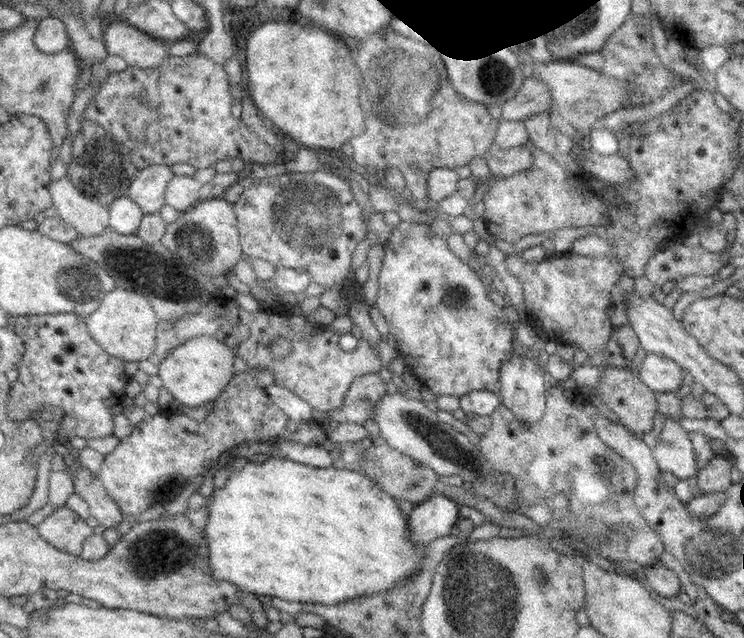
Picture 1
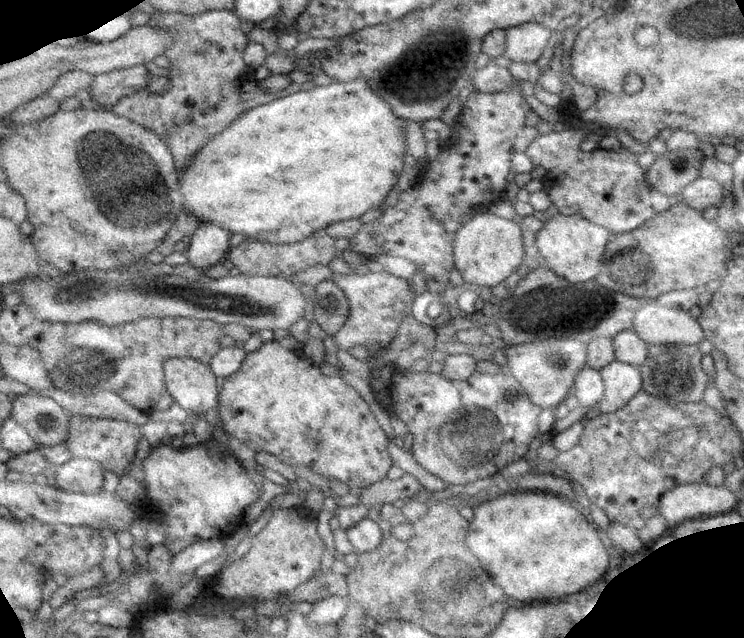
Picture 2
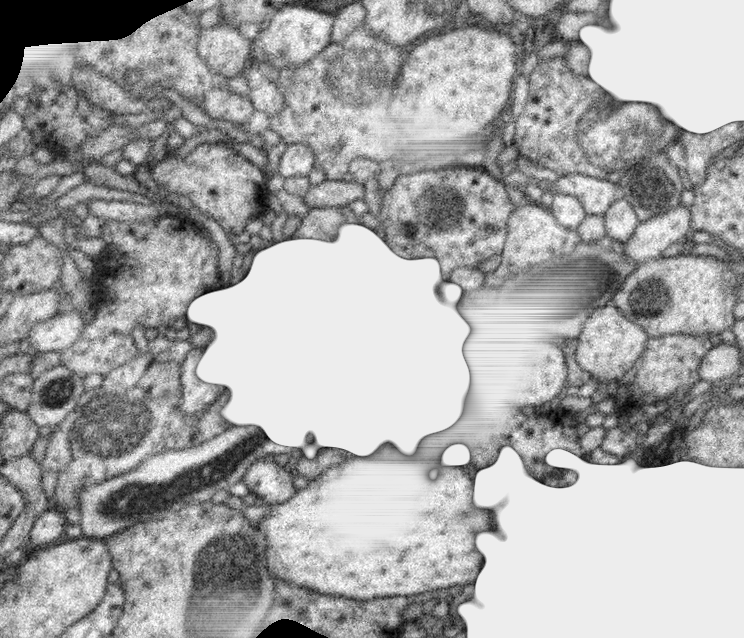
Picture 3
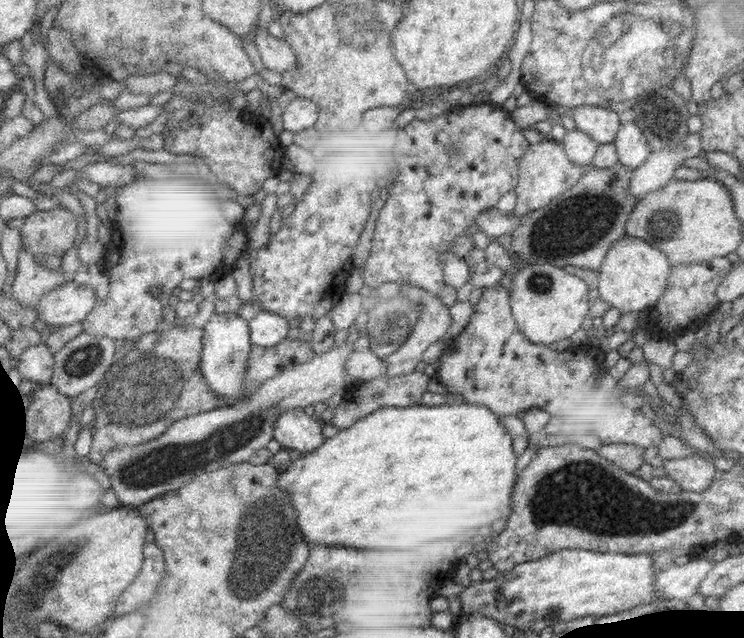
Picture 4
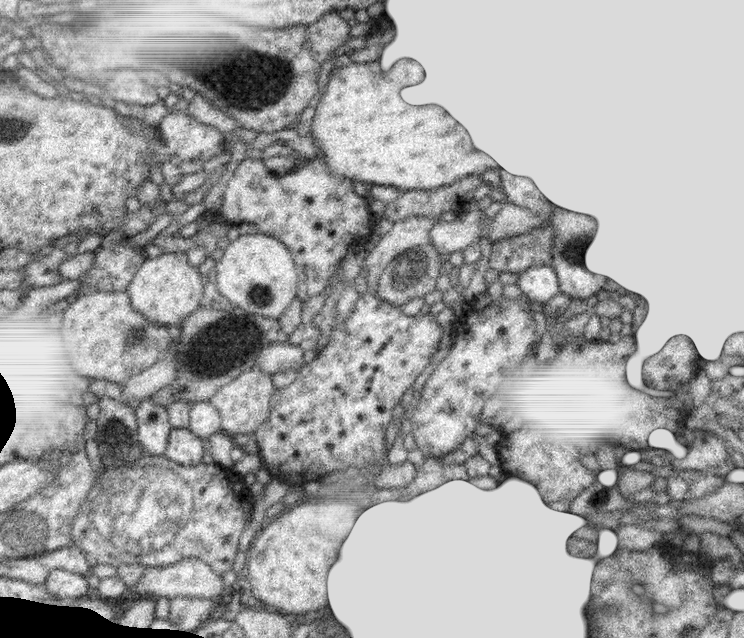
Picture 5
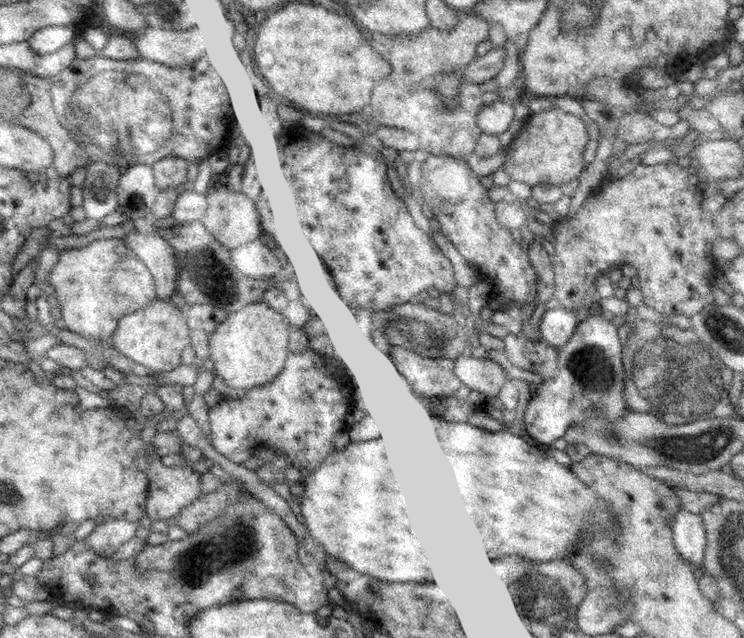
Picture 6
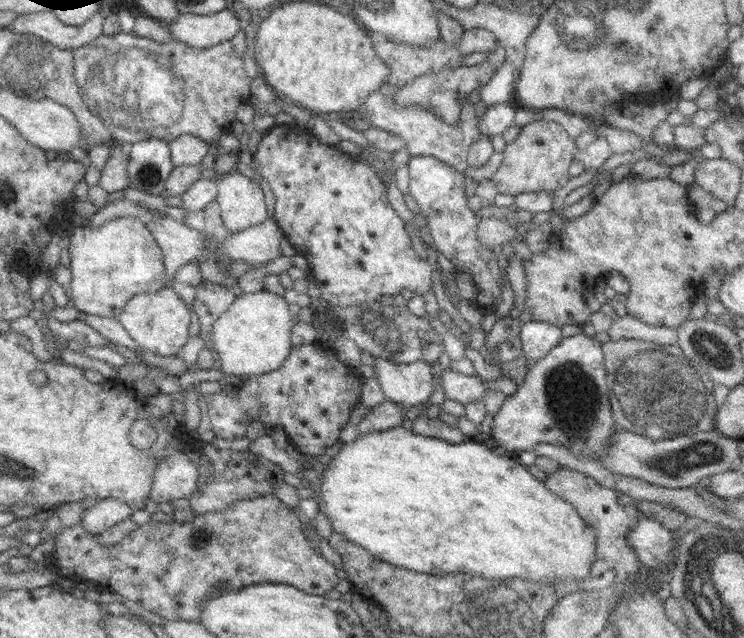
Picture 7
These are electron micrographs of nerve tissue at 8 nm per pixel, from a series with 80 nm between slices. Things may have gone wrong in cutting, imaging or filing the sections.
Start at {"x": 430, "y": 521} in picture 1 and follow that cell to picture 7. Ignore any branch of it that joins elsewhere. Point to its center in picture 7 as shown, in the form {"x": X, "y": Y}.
{"x": 564, "y": 402}

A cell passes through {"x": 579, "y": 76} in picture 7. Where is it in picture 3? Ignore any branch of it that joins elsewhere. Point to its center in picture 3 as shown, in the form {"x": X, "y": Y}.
{"x": 140, "y": 36}

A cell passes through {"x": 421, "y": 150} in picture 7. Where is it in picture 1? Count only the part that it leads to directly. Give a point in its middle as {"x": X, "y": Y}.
{"x": 431, "y": 128}

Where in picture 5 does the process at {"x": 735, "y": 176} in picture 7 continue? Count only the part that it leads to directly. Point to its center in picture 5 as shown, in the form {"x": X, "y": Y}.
{"x": 706, "y": 450}

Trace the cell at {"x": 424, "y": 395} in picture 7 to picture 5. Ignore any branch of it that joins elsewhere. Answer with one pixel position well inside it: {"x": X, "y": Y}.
{"x": 409, "y": 233}

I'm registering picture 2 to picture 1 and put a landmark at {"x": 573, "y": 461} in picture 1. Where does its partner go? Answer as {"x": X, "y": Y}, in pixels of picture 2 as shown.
{"x": 117, "y": 355}

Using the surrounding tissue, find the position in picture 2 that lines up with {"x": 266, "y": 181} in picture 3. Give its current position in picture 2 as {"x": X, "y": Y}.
{"x": 324, "y": 532}

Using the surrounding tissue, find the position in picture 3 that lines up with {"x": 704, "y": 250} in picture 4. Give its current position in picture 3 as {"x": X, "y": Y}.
{"x": 684, "y": 327}

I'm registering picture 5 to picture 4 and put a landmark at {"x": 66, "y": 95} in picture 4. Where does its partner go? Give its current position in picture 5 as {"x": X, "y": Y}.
{"x": 707, "y": 540}

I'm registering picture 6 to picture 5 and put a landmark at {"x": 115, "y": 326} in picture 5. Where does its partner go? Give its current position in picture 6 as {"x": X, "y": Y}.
{"x": 101, "y": 295}

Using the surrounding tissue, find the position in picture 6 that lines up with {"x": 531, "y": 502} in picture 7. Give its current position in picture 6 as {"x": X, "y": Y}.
{"x": 566, "y": 489}

